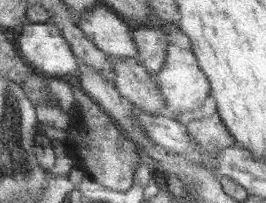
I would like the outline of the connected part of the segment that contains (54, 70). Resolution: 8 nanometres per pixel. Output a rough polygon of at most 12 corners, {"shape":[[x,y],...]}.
{"shape":[[25,23],[23,59],[45,77],[71,79],[81,59],[59,25]]}

